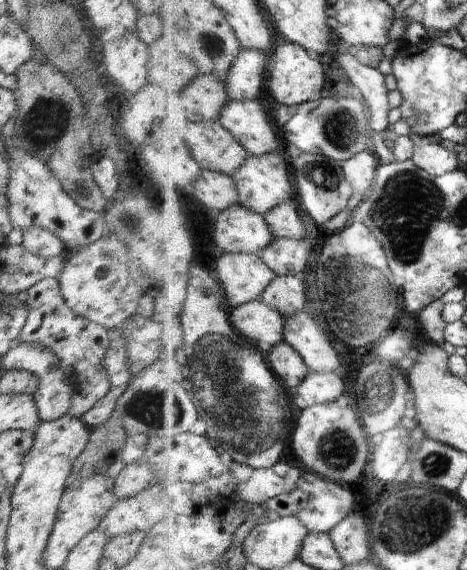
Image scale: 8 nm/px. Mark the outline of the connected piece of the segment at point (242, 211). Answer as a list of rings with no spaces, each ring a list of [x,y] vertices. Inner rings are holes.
[[[239,204],[233,209],[222,213],[217,221],[216,241],[225,254],[262,254],[275,241],[275,236],[270,230],[269,223],[264,214],[255,213],[249,207]]]

